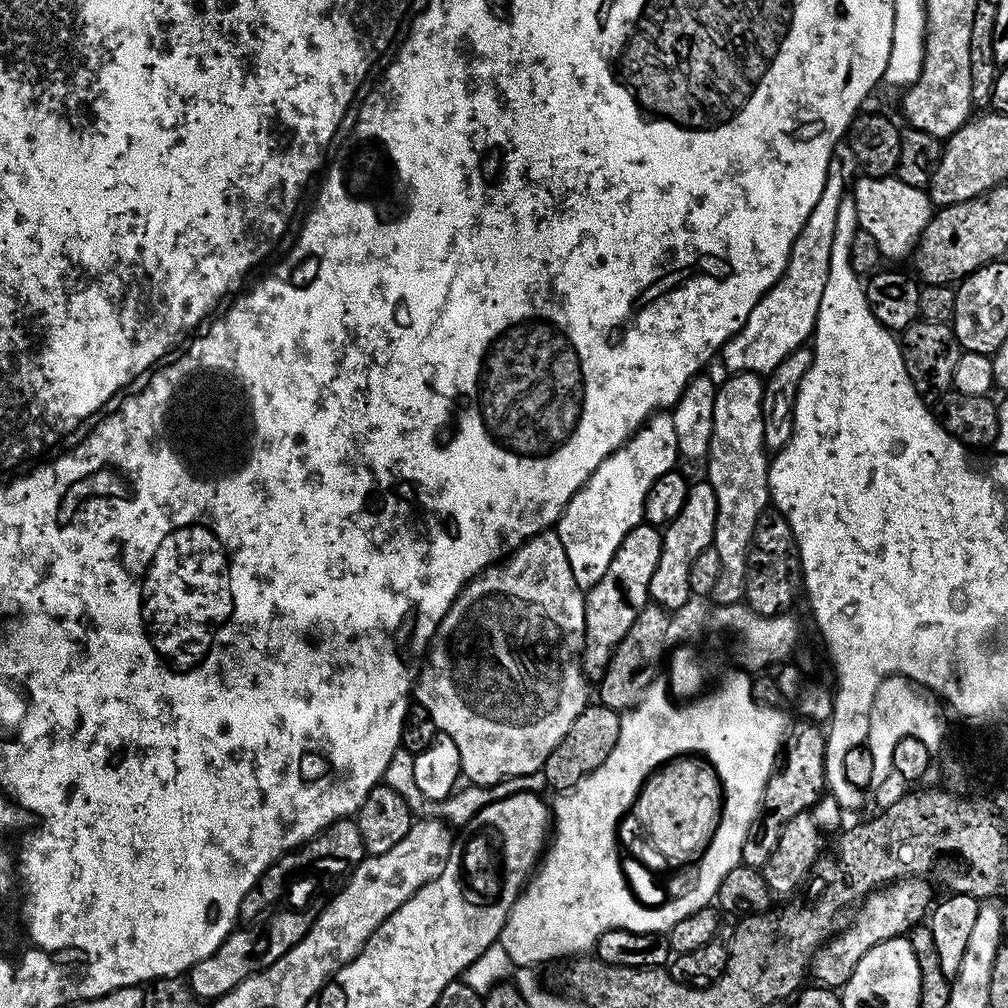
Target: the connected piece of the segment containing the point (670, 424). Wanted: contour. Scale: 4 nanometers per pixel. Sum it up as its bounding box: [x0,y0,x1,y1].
[554,410,680,590]

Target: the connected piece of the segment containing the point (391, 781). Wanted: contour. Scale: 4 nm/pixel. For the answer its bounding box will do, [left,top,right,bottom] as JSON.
[383,746,545,826]

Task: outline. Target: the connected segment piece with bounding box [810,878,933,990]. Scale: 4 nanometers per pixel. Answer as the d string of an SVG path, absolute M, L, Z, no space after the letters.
M924 878L893 880L891 884L883 885L875 892L868 893L851 913L853 914L852 921L848 925L845 923L812 955L811 979L813 976L816 979L813 981L821 988L843 989L850 974L854 974L854 966L862 962L862 954L866 954L866 950L887 940L892 940L896 936L904 936L909 929L921 923L933 903L932 888L926 880Z

